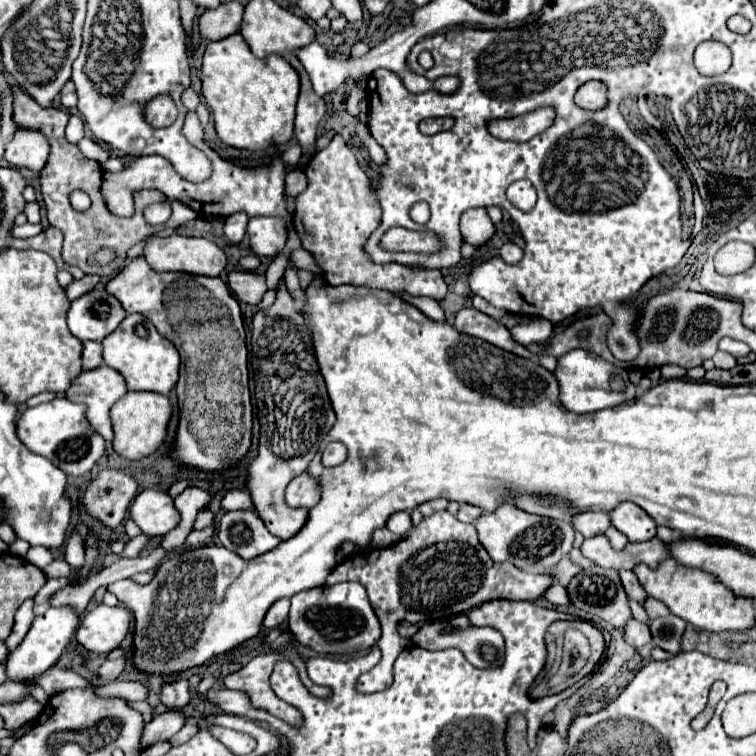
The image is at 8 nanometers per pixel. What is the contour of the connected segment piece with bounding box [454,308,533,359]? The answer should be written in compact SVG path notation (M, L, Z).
M462 308L456 314L454 328L458 332L470 334L474 338L482 338L502 350L516 354L518 357L529 359L532 353L526 347L512 340L510 331L499 320L486 316L484 312L478 312L476 308Z

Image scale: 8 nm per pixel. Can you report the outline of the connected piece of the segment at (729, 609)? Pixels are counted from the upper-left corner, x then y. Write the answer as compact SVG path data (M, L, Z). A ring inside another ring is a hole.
M674 558L664 560L658 570L646 568L644 564L638 564L634 568L634 574L638 576L640 584L648 592L648 596L662 600L672 614L680 616L682 620L694 624L700 630L710 632L724 632L724 630L746 630L754 626L754 604L752 598L736 596L732 590L728 590L716 576L698 570L698 568L684 568Z

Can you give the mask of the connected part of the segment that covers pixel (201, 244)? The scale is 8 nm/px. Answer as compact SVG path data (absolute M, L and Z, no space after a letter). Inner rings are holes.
M172 234L168 238L160 238L160 236L148 238L144 244L144 258L158 272L188 272L202 276L220 276L228 264L226 252L216 242L206 238L178 236L178 234Z

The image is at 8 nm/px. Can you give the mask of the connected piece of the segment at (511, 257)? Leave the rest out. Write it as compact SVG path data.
M506 242L506 244L500 248L500 256L504 258L504 262L516 264L518 260L522 260L522 248L516 246L514 242Z

